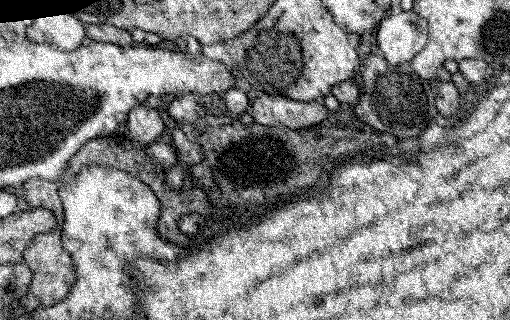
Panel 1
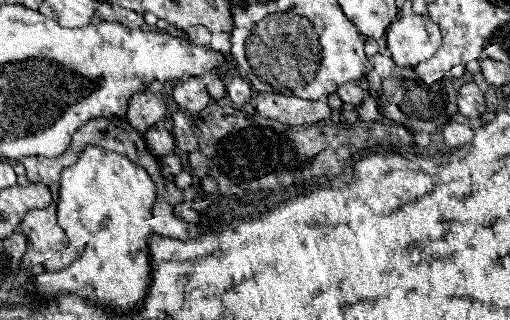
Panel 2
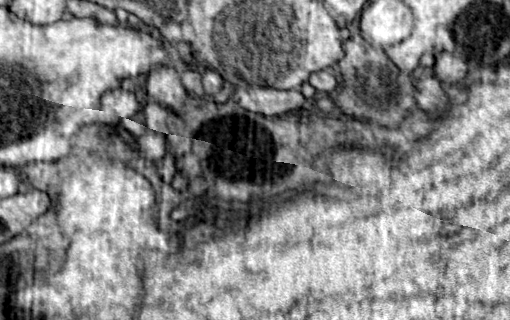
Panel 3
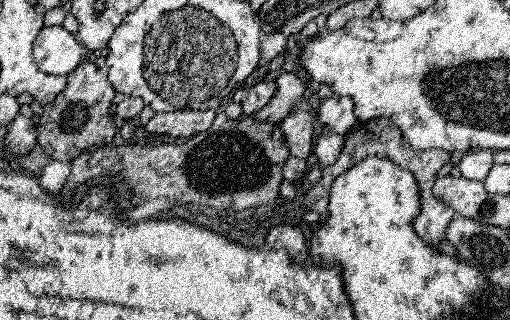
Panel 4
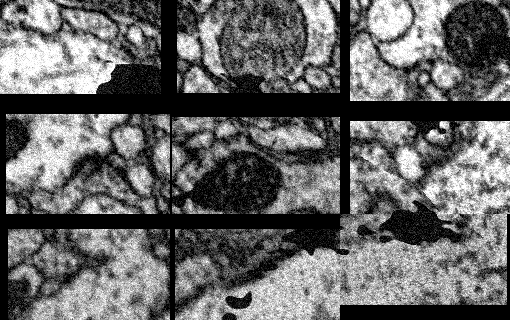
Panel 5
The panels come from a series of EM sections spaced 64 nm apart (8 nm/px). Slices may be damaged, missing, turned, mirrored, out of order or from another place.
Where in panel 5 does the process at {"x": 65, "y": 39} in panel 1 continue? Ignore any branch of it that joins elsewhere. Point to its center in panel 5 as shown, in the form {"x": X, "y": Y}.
{"x": 33, "y": 9}

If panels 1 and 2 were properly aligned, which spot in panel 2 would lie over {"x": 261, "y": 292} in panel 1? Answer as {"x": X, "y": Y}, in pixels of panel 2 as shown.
{"x": 267, "y": 274}

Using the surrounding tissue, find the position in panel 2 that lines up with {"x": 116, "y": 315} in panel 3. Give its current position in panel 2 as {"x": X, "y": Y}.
{"x": 131, "y": 303}

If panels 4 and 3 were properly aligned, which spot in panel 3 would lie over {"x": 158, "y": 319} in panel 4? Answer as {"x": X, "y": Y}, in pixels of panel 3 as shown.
{"x": 337, "y": 302}

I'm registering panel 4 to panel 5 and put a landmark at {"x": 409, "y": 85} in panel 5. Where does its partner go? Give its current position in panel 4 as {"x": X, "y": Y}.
{"x": 41, "y": 117}

